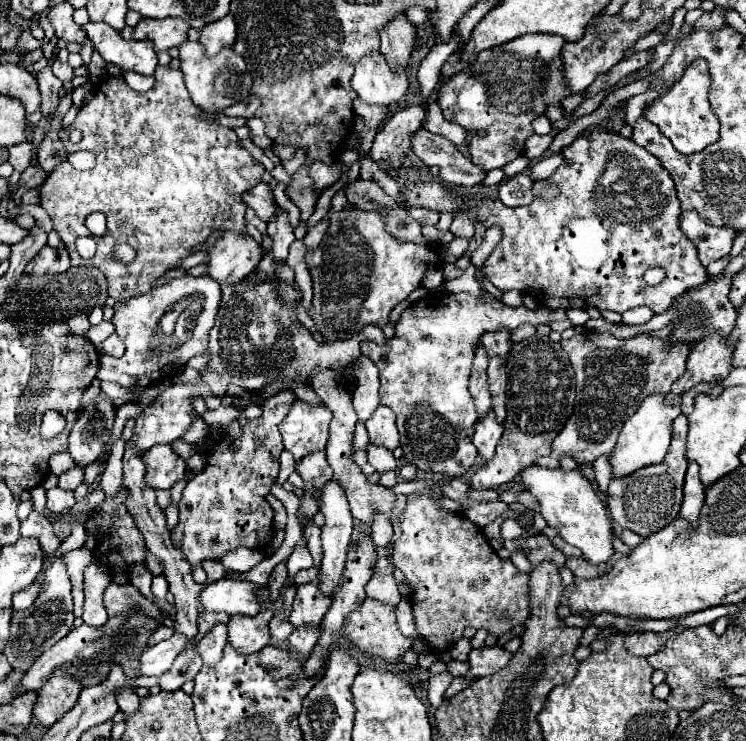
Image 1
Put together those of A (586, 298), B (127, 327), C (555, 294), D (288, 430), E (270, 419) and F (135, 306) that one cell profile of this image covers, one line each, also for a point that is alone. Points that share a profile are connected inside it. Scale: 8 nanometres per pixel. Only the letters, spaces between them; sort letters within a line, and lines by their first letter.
A C
B F
D
E

